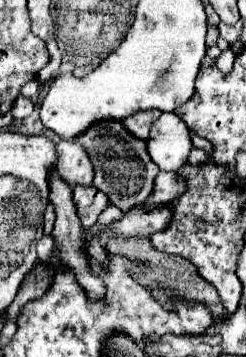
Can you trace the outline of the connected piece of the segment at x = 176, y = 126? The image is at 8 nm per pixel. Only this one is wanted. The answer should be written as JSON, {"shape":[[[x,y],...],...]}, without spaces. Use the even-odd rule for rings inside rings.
{"shape":[[[162,113],[152,125],[148,153],[162,171],[178,171],[188,165],[192,139],[188,125],[174,113]]]}

